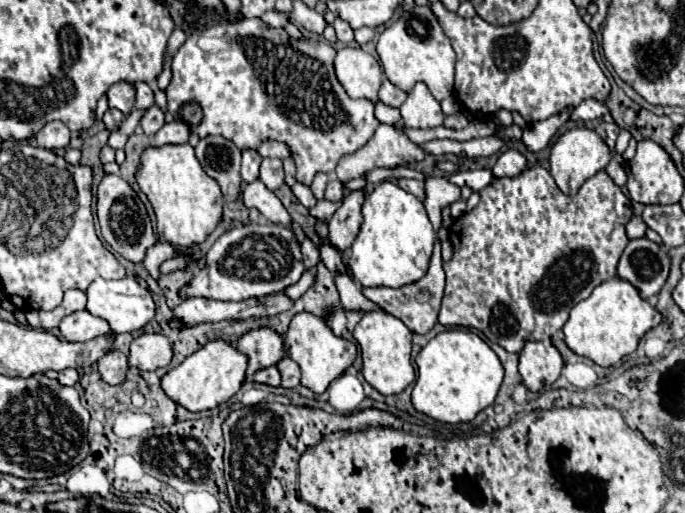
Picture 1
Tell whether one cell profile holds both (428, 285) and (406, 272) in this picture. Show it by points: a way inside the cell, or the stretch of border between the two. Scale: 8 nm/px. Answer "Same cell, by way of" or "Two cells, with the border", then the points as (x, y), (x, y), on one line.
Two cells, with the border (361, 288), (402, 288), (403, 286), (418, 282), (427, 273), (428, 267), (430, 266), (430, 261), (433, 255), (435, 244), (438, 241), (440, 241)

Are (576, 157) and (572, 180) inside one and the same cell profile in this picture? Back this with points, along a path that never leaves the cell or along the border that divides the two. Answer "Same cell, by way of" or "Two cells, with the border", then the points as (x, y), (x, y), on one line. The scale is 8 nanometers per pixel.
Same cell, by way of (578, 169)

